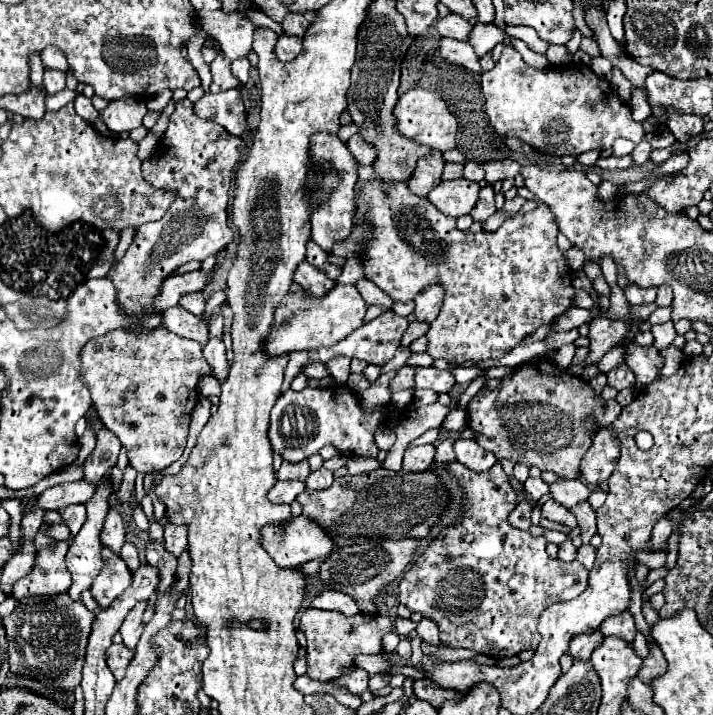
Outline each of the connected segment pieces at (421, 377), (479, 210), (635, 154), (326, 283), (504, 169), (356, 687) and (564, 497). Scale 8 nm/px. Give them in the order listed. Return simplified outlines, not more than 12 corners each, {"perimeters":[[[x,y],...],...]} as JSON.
{"perimeters":[[[416,368],[416,388],[450,392],[456,384],[448,370]],[[488,184],[480,188],[478,204],[470,216],[476,222],[496,212],[494,190]],[[643,140],[630,154],[635,166],[649,160],[650,144]],[[308,262],[294,280],[314,298],[326,296],[334,280]],[[516,160],[488,162],[482,166],[490,184],[518,174]],[[354,666],[342,680],[330,684],[362,694],[368,688],[368,672]],[[580,480],[550,484],[558,504],[572,510],[588,500],[590,490]]]}

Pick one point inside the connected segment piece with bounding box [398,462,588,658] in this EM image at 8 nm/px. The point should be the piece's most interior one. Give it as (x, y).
(486, 583)

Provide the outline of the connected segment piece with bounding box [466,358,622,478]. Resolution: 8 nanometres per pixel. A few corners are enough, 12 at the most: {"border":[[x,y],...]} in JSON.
{"border":[[520,364],[468,402],[498,460],[578,478],[618,418],[580,376]]}

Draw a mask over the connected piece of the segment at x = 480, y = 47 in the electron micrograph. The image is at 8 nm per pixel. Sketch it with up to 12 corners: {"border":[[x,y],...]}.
{"border":[[474,24],[468,44],[478,56],[488,54],[502,40],[498,26]]}

